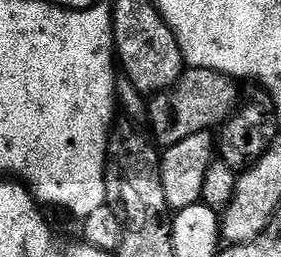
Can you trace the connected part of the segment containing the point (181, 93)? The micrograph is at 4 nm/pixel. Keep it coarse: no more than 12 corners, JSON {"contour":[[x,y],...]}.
{"contour":[[187,70],[149,100],[165,149],[221,128],[239,106],[231,76]]}

